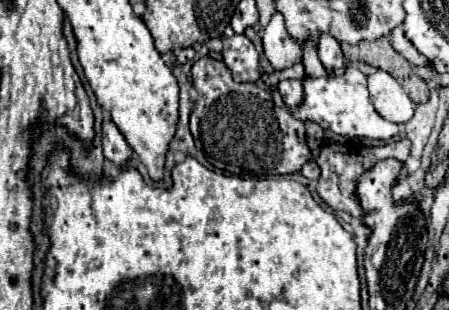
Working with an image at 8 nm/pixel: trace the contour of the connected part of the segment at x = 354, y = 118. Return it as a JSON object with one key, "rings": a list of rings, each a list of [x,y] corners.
{"rings":[[[349,65],[343,75],[327,75],[319,79],[305,77],[303,81],[303,101],[295,109],[291,109],[291,115],[299,121],[313,121],[321,125],[323,129],[329,129],[337,135],[345,137],[369,137],[369,139],[381,139],[387,141],[399,133],[399,127],[387,119],[383,119],[377,109],[371,103],[369,91],[367,91],[367,75],[363,75],[357,67]]]}

